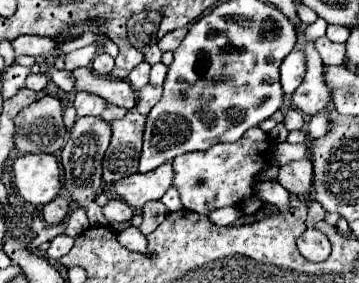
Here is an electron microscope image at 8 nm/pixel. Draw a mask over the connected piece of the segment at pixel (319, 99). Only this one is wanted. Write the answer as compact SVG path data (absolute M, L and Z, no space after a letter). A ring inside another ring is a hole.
M314 44L304 46L304 54L308 58L308 72L302 84L292 94L292 106L302 110L308 116L314 116L326 108L328 102L328 86L324 84L324 64L314 50Z

